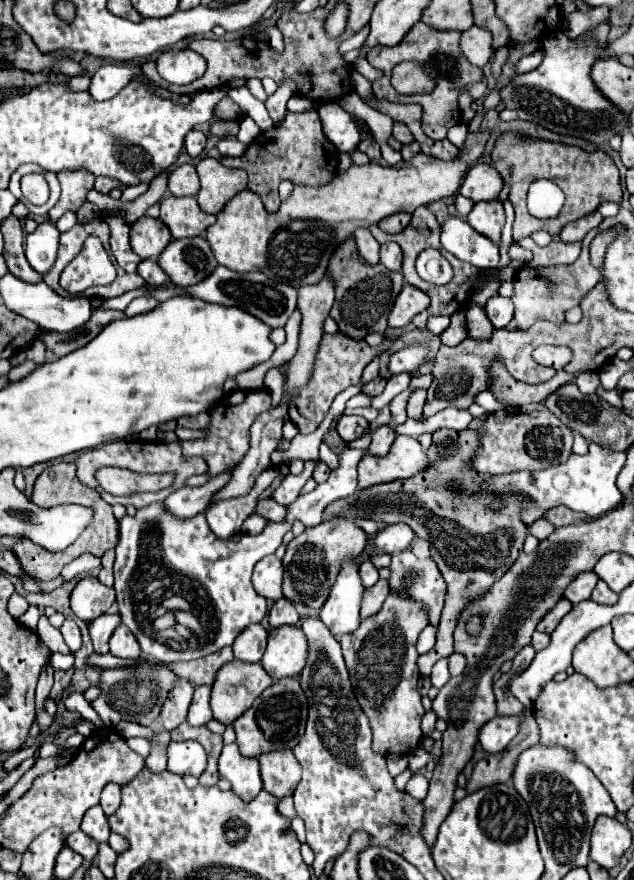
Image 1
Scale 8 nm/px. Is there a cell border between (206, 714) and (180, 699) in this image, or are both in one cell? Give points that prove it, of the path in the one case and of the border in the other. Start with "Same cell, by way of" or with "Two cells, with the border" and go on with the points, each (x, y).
Two cells, with the border (186, 722), (187, 714), (194, 696), (194, 691), (196, 690), (197, 686)

